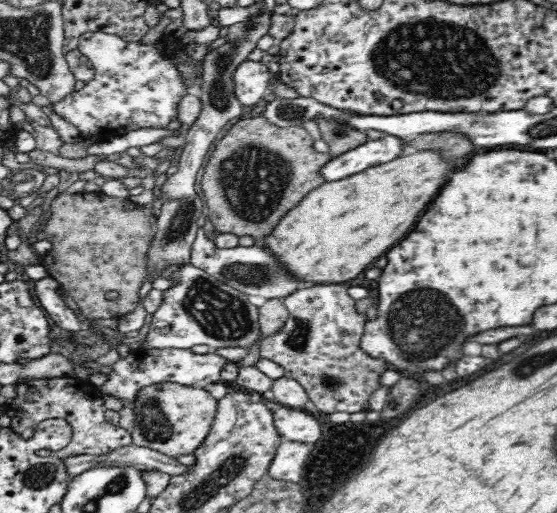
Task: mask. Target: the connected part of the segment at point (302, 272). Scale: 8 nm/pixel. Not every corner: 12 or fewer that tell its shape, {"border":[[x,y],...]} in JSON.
{"border":[[429,149],[324,182],[265,236],[307,286],[399,244],[459,166]]}

